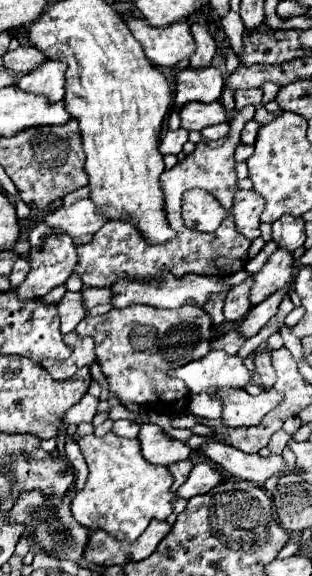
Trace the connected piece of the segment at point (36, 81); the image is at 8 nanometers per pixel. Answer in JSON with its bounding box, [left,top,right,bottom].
[17,60,66,102]

